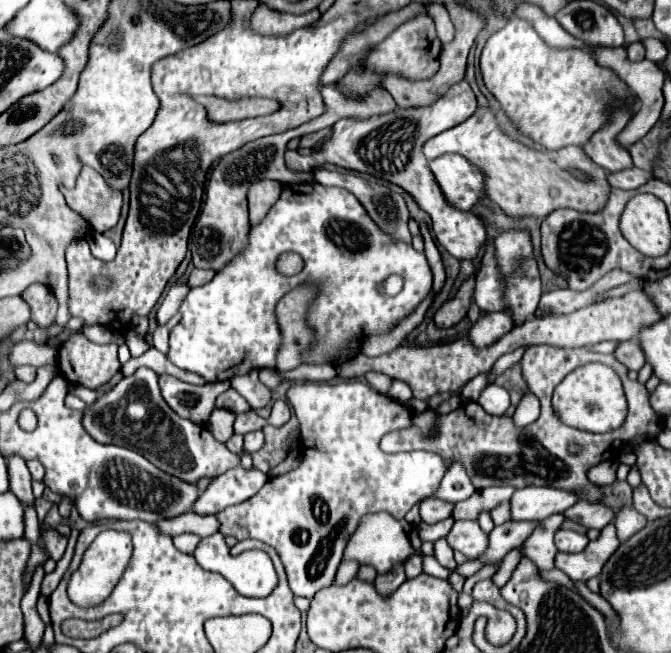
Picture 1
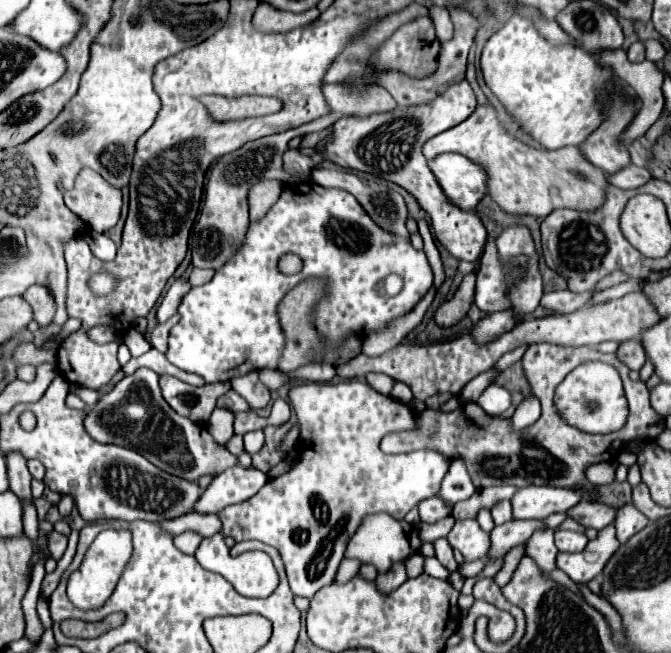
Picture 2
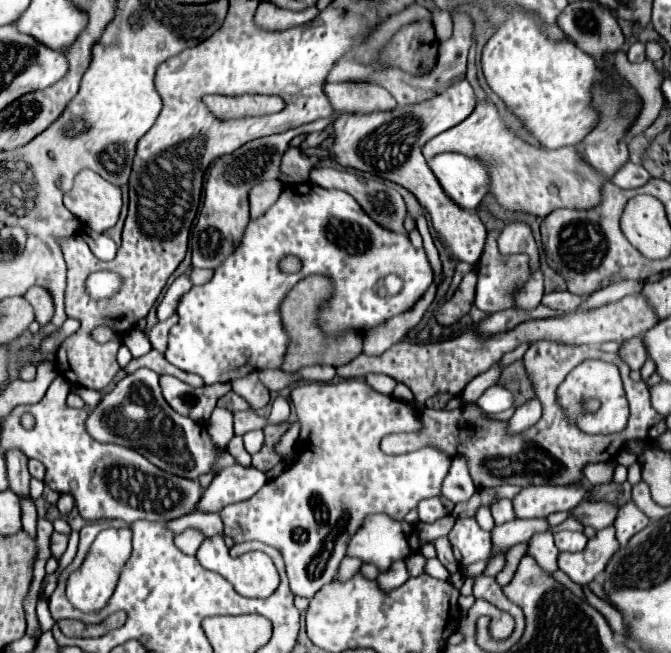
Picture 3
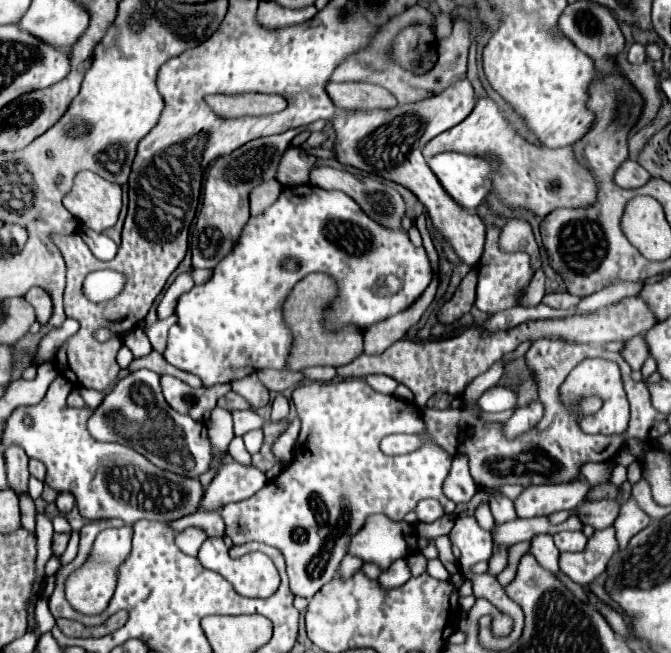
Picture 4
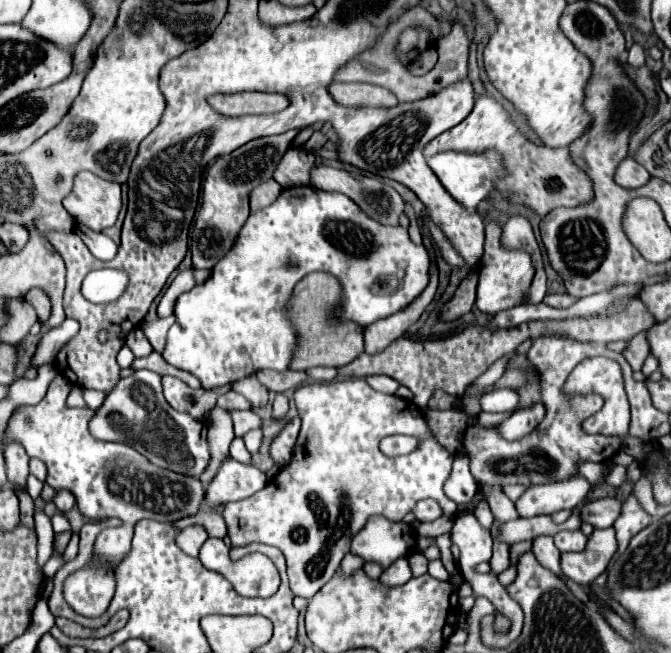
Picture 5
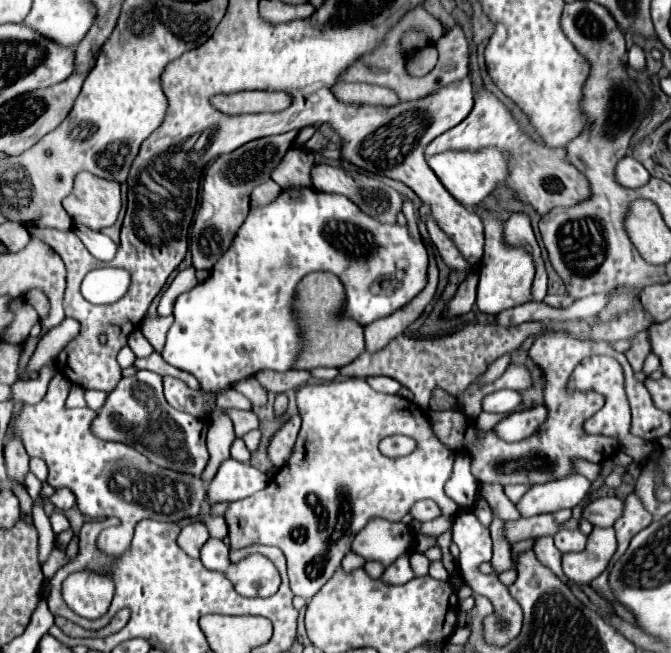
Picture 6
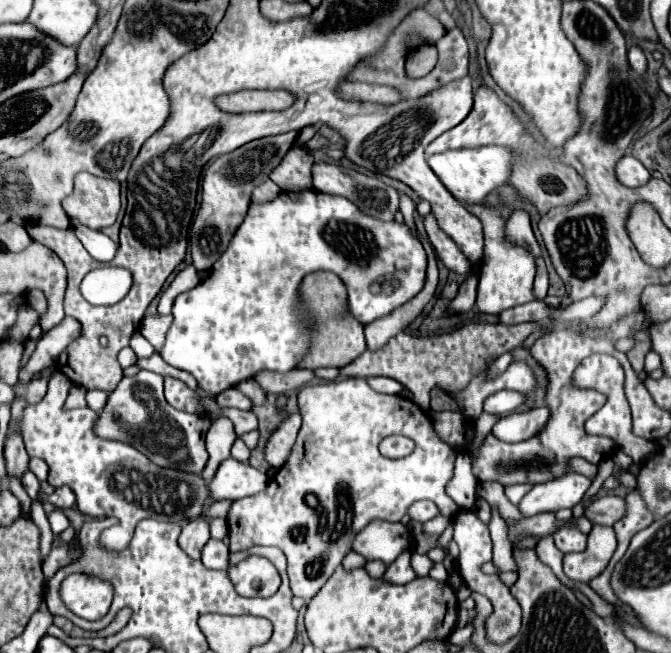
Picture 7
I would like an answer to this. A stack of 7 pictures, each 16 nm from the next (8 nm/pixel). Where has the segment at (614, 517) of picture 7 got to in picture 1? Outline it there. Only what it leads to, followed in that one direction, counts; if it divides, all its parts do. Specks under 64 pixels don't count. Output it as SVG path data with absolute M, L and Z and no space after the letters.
M580 500L580 504L568 508L566 518L582 524L584 528L602 530L606 524L610 524L614 520L614 510L610 506L604 506L602 502L588 504L586 500Z

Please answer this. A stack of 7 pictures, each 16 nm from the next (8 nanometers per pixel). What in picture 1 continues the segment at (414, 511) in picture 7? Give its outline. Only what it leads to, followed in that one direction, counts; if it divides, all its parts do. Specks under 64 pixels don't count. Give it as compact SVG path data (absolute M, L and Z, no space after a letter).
M428 498L424 502L420 502L420 516L422 516L422 522L426 524L434 524L434 522L440 522L448 516L452 516L452 504L450 502L444 502L440 498Z

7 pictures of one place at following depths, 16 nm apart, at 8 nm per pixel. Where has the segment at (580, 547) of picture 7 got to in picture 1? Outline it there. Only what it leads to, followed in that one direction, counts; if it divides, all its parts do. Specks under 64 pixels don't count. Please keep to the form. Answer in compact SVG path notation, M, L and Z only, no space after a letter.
M558 530L554 540L556 540L556 548L560 552L580 552L588 544L586 534L580 534L574 530Z

